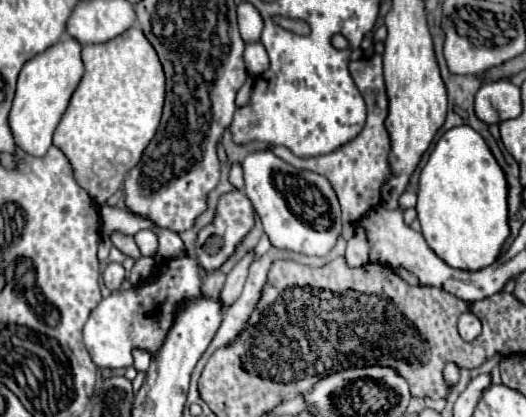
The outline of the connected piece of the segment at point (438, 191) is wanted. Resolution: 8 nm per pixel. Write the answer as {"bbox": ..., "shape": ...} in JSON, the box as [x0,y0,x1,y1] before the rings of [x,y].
{"bbox":[418,126,510,270],"shape":[[[470,126],[448,130],[436,142],[420,172],[418,220],[428,246],[452,268],[480,270],[492,266],[510,236],[508,182],[484,138]]]}

